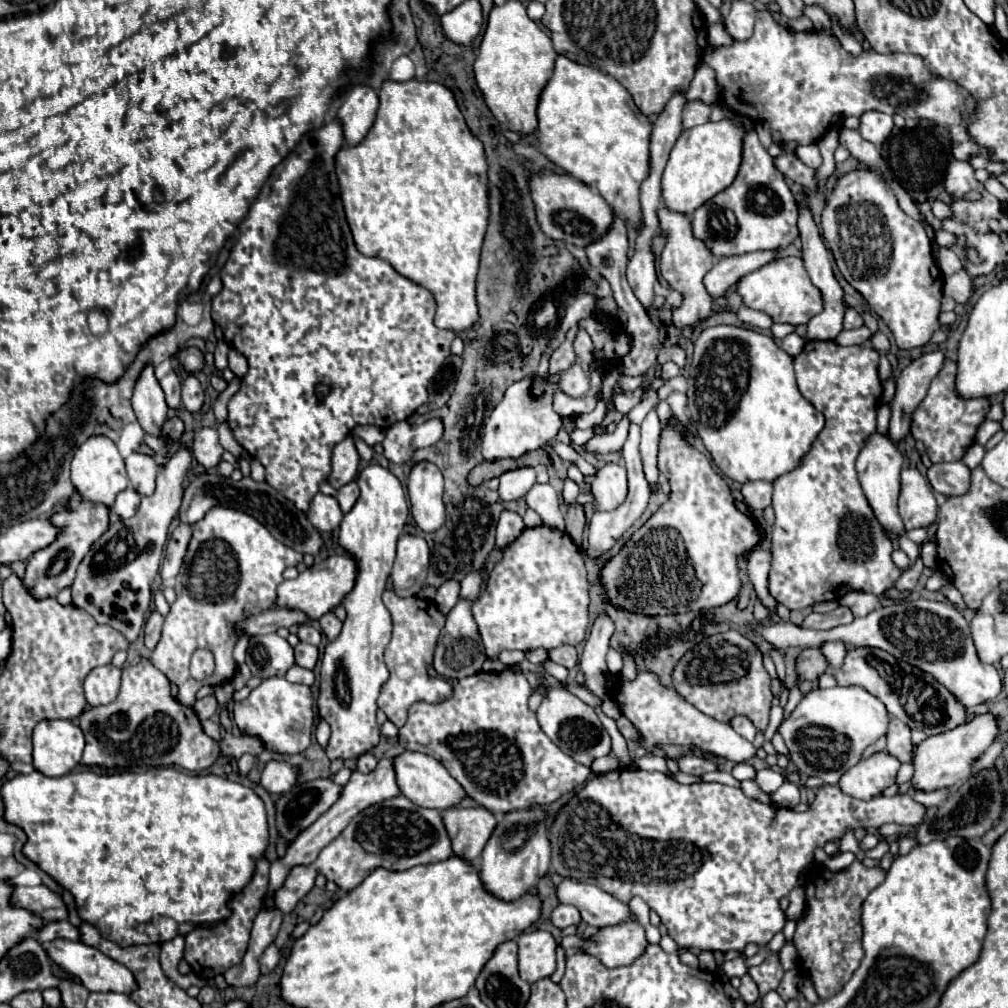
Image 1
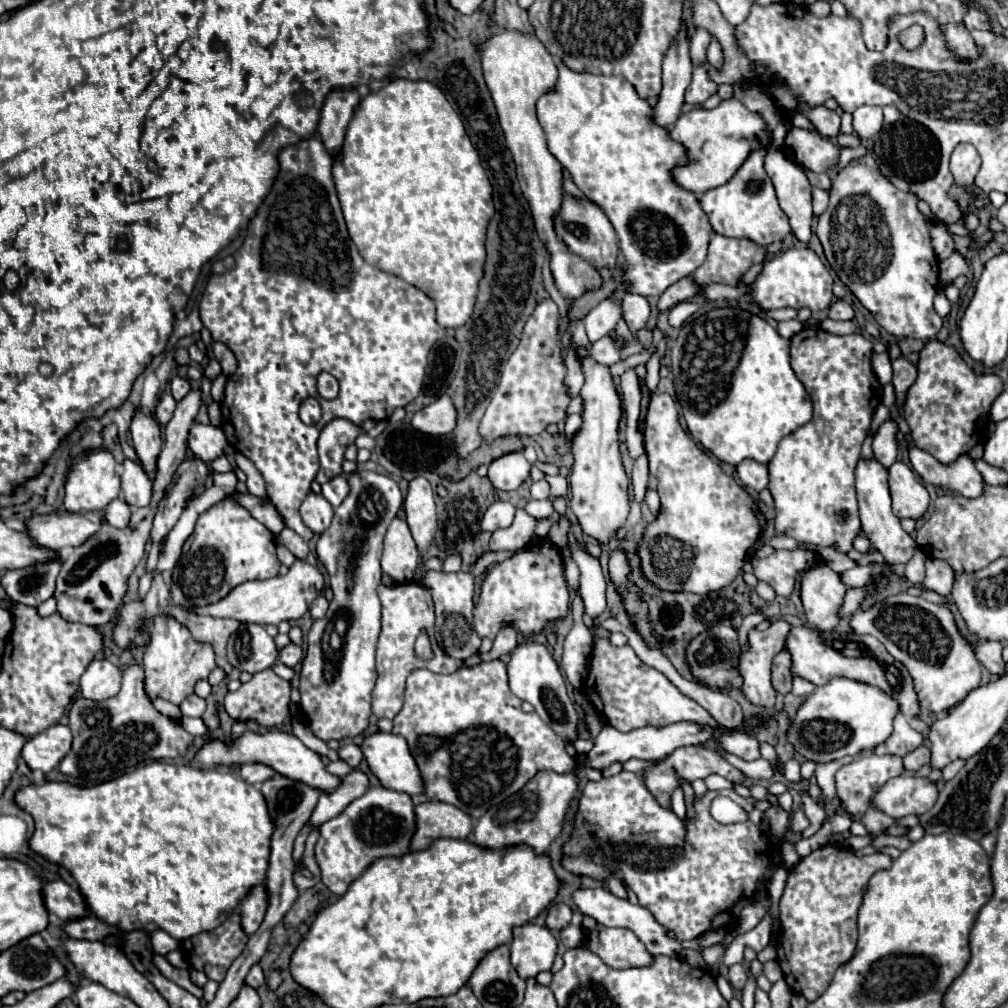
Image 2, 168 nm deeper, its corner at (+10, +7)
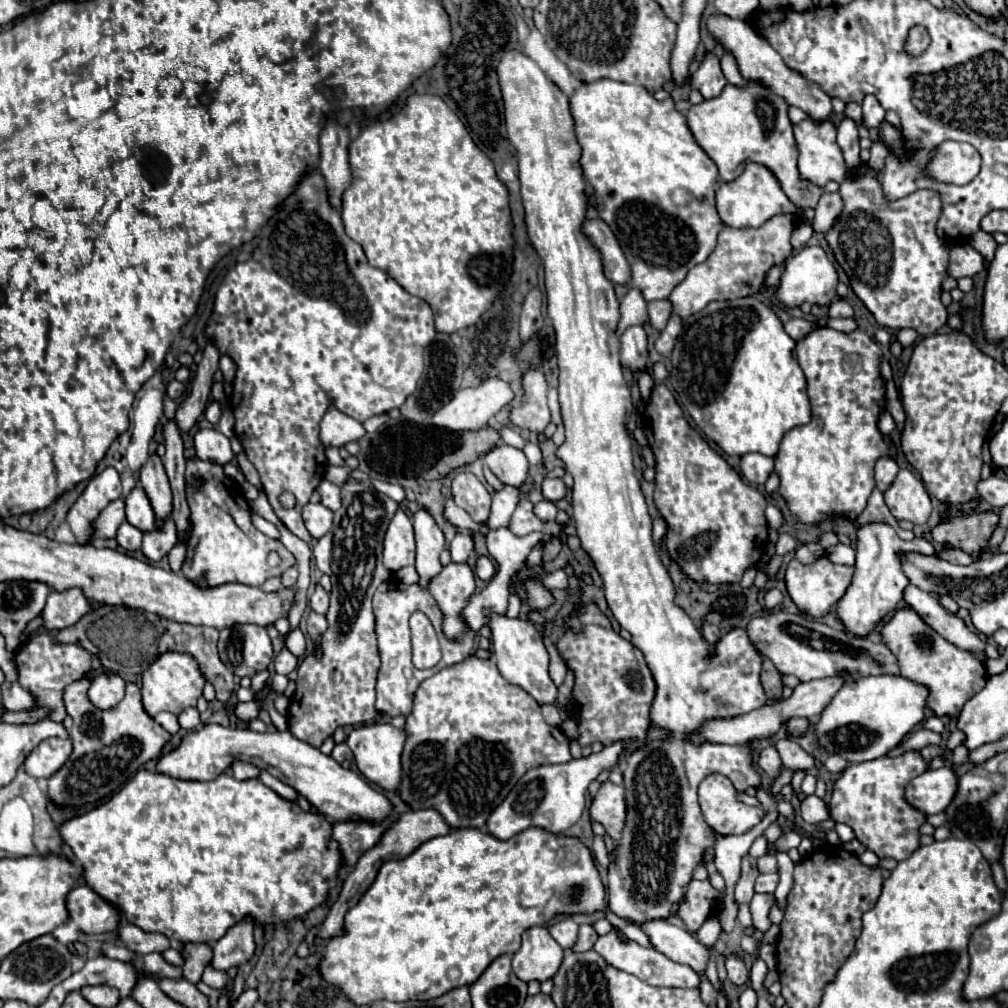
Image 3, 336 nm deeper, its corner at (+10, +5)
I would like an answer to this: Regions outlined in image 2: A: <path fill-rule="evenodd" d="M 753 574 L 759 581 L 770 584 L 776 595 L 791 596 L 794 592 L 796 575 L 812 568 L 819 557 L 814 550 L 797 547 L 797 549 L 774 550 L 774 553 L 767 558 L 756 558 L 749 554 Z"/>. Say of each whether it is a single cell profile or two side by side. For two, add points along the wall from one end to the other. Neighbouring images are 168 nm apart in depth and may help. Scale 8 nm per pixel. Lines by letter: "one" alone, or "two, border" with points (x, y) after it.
A: one

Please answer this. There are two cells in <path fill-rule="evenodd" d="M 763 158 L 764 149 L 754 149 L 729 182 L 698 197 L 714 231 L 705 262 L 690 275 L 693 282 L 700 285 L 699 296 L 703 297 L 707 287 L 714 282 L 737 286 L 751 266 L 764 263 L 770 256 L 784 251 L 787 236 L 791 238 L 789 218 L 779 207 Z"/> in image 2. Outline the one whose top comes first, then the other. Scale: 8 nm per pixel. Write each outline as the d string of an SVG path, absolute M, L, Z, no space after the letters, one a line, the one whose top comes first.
M754 149L729 182L698 197L717 235L746 238L762 246L775 241L787 242L787 236L791 238L789 218L779 207L776 190L764 168L763 158L764 149Z
M714 233L710 240L705 262L691 273L690 278L695 284L700 285L699 296L702 297L707 287L714 282L735 287L751 266L764 263L770 256L784 251L785 247L786 242L784 241L775 241L772 244L762 246L746 238L729 238L729 236Z

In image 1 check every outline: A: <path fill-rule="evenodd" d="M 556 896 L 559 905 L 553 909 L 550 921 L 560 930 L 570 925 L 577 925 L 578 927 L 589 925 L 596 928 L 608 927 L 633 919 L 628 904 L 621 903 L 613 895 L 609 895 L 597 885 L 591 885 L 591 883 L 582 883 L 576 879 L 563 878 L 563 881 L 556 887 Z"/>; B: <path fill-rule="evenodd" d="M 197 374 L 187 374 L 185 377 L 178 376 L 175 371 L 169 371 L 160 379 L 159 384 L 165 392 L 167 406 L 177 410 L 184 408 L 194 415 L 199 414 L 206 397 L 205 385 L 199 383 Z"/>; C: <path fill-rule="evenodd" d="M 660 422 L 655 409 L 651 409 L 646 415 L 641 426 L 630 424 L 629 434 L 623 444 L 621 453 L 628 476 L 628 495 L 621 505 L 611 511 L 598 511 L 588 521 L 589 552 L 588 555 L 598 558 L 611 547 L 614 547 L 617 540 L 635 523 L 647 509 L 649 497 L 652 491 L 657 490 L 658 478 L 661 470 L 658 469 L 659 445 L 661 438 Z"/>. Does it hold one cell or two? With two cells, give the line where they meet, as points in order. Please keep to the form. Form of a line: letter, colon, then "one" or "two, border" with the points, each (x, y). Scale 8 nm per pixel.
A: two, border (559, 904), (567, 903), (573, 905), (578, 910), (583, 924)
B: two, border (183, 377), (180, 390), (180, 402), (182, 405)
C: two, border (640, 426), (638, 451), (644, 477), (652, 490)

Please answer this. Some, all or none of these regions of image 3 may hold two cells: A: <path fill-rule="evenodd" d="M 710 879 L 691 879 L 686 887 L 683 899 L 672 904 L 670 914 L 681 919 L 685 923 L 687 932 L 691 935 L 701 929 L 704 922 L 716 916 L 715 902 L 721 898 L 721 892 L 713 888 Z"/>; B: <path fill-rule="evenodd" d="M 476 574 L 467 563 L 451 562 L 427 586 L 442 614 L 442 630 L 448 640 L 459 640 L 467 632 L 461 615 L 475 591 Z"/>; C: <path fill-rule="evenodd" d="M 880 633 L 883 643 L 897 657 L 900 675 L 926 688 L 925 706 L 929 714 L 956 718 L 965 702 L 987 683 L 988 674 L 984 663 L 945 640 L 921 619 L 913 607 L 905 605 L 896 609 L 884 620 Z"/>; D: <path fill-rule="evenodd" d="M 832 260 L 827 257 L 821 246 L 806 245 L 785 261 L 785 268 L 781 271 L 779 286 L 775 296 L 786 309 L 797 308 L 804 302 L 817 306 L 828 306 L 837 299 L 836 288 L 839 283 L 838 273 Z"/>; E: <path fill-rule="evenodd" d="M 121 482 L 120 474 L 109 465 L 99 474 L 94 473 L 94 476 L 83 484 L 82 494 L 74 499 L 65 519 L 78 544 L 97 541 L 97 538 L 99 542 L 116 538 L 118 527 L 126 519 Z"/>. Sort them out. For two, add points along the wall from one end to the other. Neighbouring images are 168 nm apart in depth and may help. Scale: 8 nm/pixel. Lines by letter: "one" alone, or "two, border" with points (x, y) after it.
A: one
B: one
C: one
D: one
E: two, border (122, 497), (111, 501), (90, 524), (90, 536), (93, 540)

